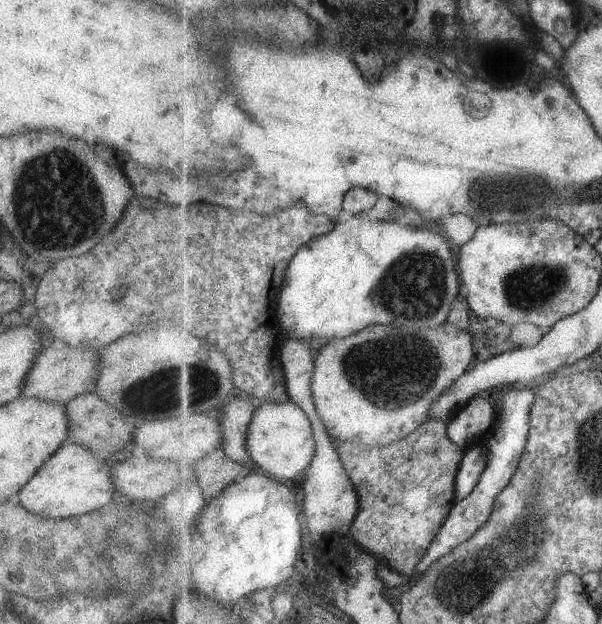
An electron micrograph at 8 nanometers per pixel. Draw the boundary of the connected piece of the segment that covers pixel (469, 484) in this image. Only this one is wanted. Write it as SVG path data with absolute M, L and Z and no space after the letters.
M481 442L466 448L456 479L456 501L461 501L473 493L485 469L487 469L487 453L483 451Z

